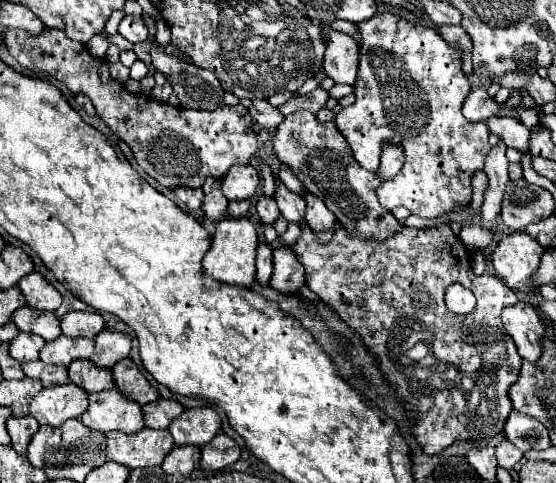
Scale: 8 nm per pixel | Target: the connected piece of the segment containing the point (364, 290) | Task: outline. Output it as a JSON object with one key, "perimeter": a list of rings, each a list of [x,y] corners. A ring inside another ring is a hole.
{"perimeter":[[[302,222],[302,236],[292,250],[306,268],[306,286],[324,304],[338,310],[342,320],[360,332],[366,346],[370,346],[370,350],[380,358],[384,376],[396,386],[398,396],[408,404],[408,408],[420,412],[414,434],[426,454],[438,454],[456,440],[480,440],[486,438],[486,434],[494,436],[504,430],[504,422],[510,414],[506,390],[518,378],[520,356],[510,334],[502,330],[500,312],[502,308],[516,304],[518,298],[498,276],[488,273],[476,276],[472,272],[470,252],[450,230],[450,226],[402,228],[378,242],[374,238],[358,238],[344,226],[336,224],[332,242],[320,244],[312,230]],[[452,282],[460,282],[476,296],[476,308],[470,314],[460,316],[446,308],[444,290]],[[416,342],[426,344],[438,362],[432,362],[432,366],[418,366],[418,362],[412,362],[406,356],[406,350],[410,350]],[[446,364],[454,364],[460,372],[454,378],[446,378]]]}

